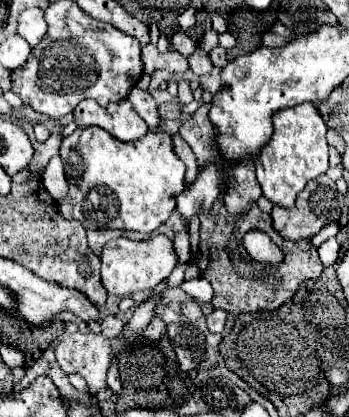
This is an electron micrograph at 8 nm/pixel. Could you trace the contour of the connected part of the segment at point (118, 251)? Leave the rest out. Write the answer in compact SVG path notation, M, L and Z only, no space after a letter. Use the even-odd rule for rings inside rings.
M156 235L148 241L132 241L126 237L112 239L104 245L100 259L102 259L102 285L106 287L108 293L118 297L126 297L144 289L154 289L164 279L168 279L168 275L178 263L174 243L166 235Z

